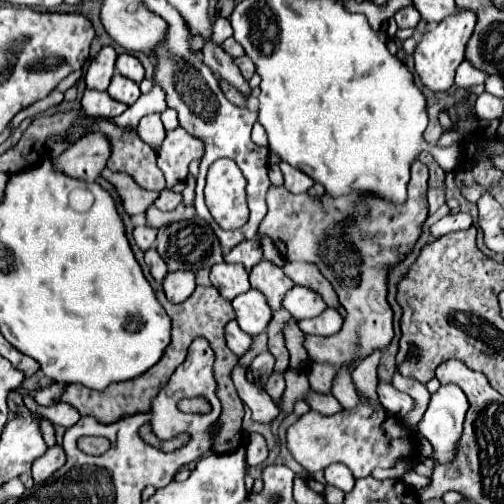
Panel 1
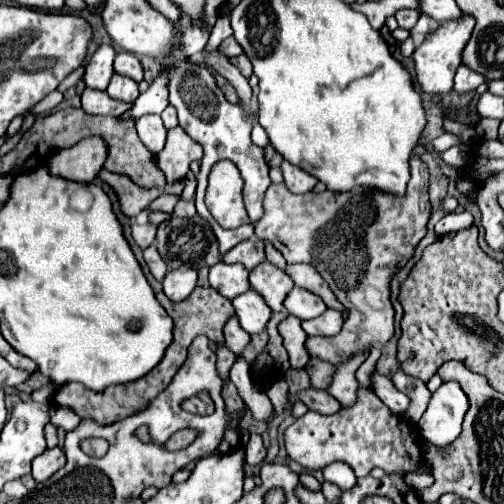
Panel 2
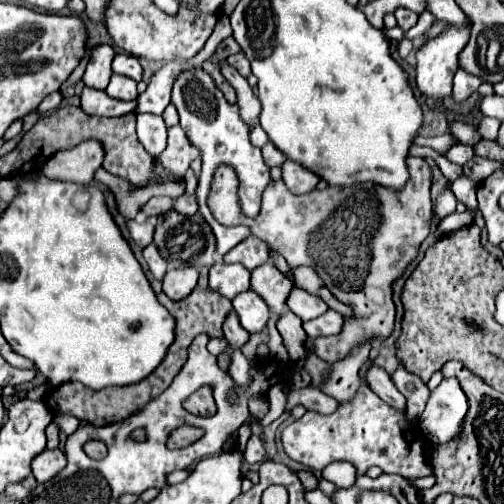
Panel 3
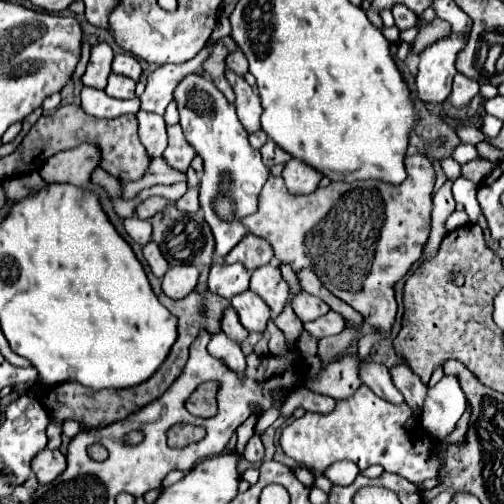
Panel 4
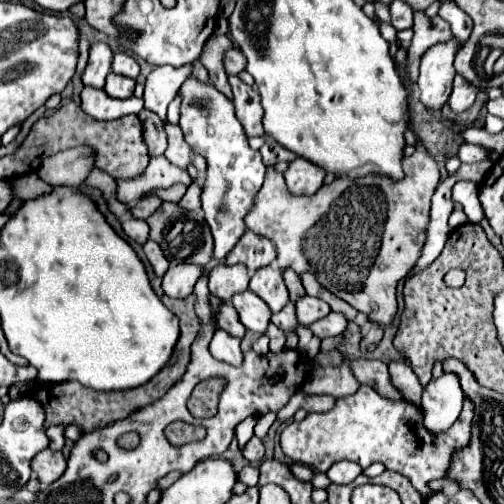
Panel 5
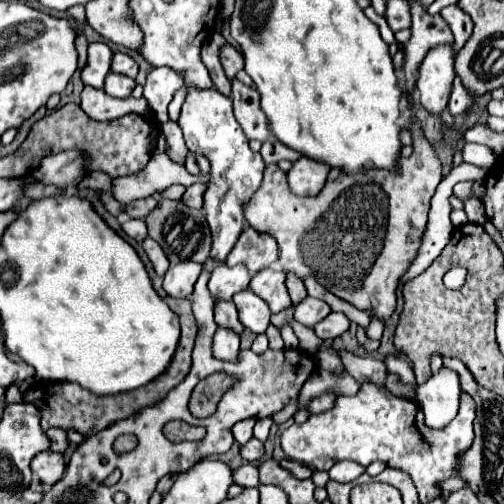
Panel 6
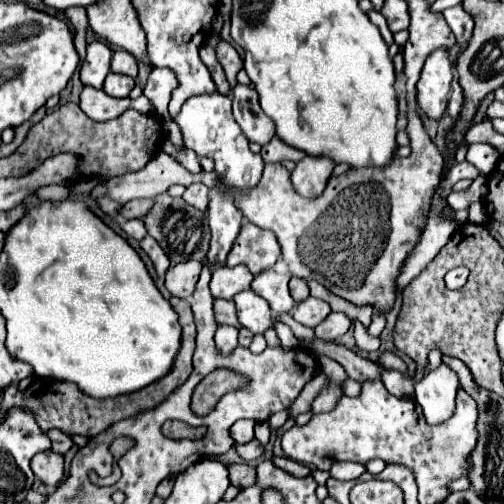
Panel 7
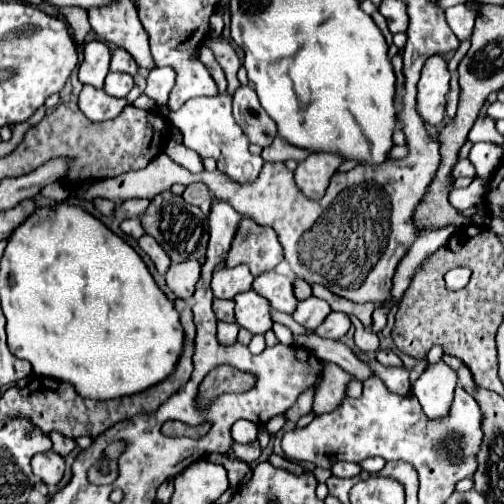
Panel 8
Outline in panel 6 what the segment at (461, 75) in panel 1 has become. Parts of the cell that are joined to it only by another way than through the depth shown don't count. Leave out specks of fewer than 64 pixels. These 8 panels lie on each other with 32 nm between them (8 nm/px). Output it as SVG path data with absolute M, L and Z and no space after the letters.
M456 76L454 78L454 88L452 88L452 94L450 94L450 102L448 102L448 110L452 116L458 116L462 112L466 112L472 104L474 96L468 92L468 88L462 84L462 80Z

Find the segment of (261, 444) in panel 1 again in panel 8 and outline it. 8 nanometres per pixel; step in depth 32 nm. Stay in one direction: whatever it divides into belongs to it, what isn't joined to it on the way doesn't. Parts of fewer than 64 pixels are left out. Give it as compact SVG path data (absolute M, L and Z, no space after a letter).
M254 440L254 442L250 442L250 444L232 444L232 450L234 450L234 454L242 460L242 462L248 462L248 464L252 464L252 462L256 462L258 458L260 458L260 454L262 454L262 450L260 450L260 444Z

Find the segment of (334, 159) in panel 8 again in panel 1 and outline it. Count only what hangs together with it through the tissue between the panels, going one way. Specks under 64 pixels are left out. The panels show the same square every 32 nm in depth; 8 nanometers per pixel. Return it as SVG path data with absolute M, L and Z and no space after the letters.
M280 162L280 170L284 174L284 188L288 192L292 192L292 194L302 194L302 192L306 192L314 184L310 176L300 172L298 168L292 168L290 164Z

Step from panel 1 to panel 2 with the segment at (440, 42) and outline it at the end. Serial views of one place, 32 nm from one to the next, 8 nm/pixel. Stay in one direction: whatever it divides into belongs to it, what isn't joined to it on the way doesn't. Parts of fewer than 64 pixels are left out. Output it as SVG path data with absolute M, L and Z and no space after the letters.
M462 14L458 20L446 20L436 30L428 32L424 42L414 50L414 62L416 62L416 78L424 92L430 94L446 94L452 90L456 68L462 64L462 50L466 42L470 40L470 34L474 30L474 16Z

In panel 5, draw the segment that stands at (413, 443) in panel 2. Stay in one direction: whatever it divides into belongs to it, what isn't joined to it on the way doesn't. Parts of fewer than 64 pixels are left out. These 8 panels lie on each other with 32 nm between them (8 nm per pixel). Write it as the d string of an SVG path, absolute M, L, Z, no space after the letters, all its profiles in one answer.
M360 386L356 394L338 398L336 406L324 414L308 414L302 422L292 422L280 434L280 446L284 454L304 466L332 466L336 460L352 460L362 468L374 462L386 466L386 470L400 472L412 480L414 488L426 500L432 492L426 482L444 478L454 448L464 448L470 436L470 422L474 416L472 402L466 398L464 412L456 424L444 436L432 436L420 424L420 408L412 408L406 400L384 400L374 388Z

